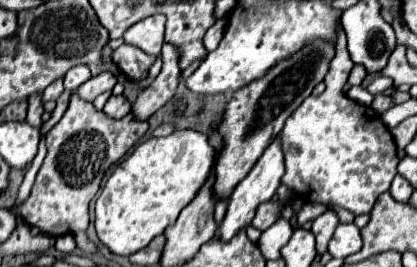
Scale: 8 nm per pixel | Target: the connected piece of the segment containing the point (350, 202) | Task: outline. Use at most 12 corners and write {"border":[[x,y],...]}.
{"border":[[340,20],[327,89],[279,133],[281,183],[369,213],[399,161],[371,107],[341,93]]}

